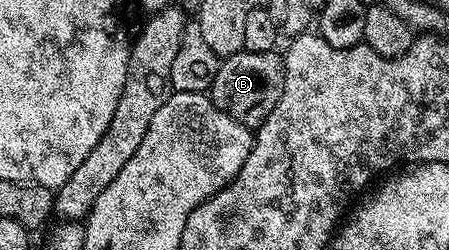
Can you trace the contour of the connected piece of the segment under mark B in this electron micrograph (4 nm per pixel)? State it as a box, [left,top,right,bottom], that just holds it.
[207,52,285,127]

